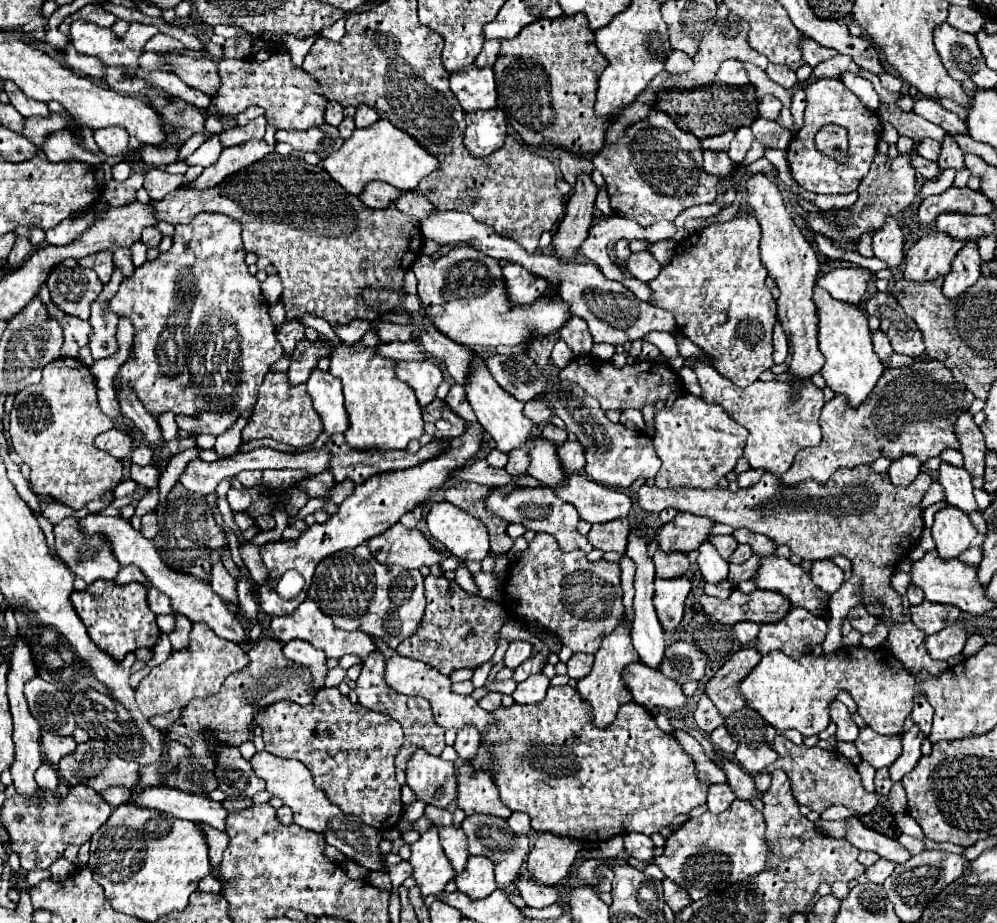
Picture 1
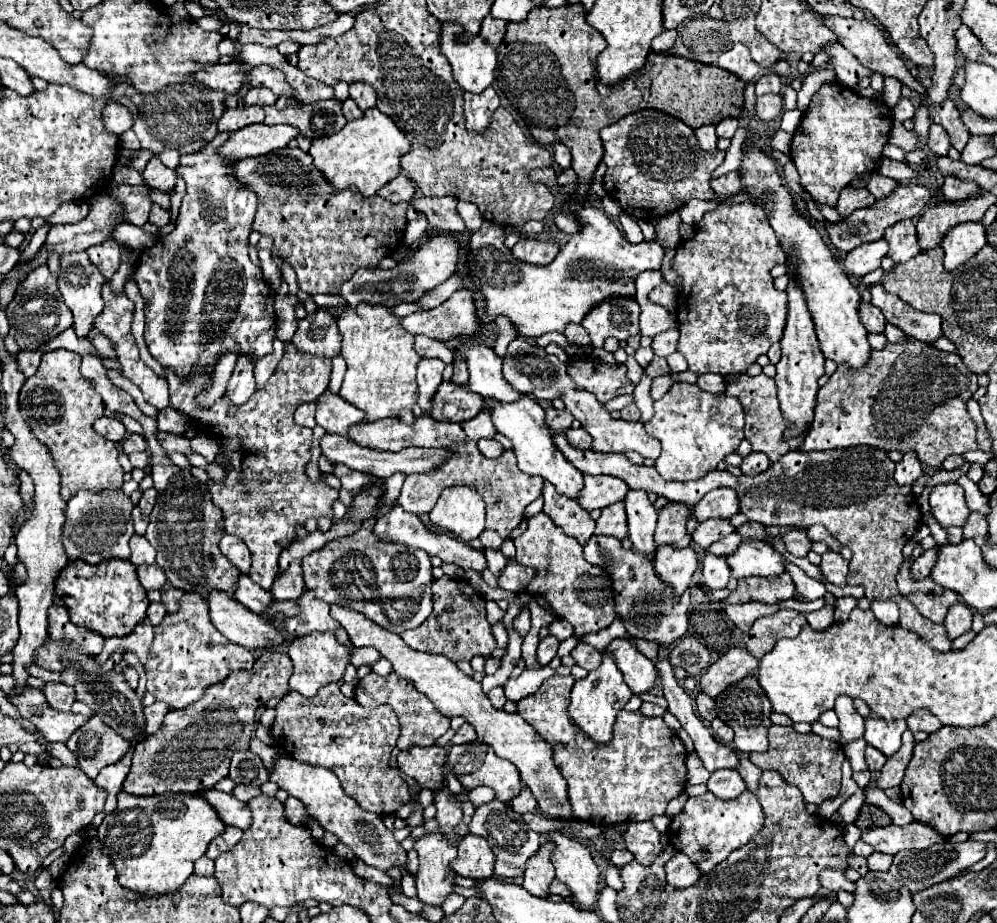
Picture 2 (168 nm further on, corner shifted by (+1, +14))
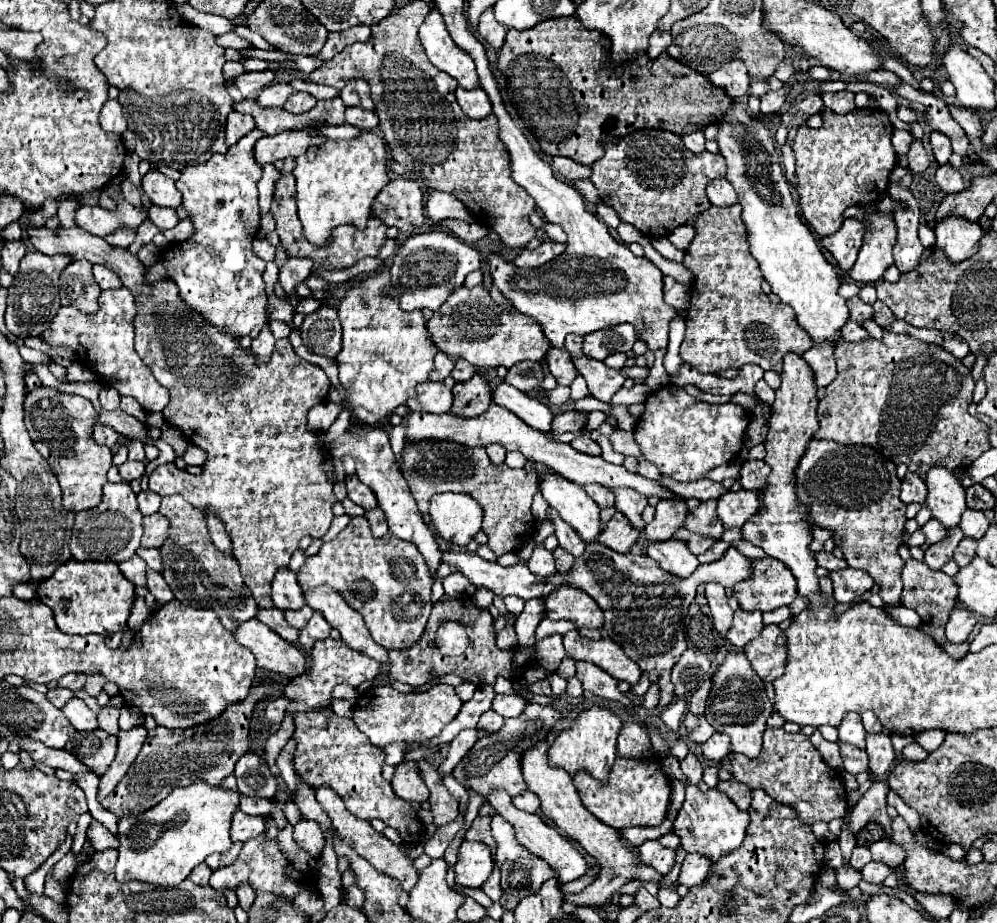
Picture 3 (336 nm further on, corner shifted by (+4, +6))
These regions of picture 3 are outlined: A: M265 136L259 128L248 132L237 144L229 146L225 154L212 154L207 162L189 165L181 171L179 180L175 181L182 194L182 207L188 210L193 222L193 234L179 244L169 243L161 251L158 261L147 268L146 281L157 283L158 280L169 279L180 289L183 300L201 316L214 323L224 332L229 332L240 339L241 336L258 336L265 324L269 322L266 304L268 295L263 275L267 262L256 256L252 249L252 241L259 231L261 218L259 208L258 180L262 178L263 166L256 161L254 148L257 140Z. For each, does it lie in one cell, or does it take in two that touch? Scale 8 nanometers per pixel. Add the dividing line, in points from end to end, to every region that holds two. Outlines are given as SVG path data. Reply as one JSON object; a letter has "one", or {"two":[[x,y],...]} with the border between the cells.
{"A":"one"}

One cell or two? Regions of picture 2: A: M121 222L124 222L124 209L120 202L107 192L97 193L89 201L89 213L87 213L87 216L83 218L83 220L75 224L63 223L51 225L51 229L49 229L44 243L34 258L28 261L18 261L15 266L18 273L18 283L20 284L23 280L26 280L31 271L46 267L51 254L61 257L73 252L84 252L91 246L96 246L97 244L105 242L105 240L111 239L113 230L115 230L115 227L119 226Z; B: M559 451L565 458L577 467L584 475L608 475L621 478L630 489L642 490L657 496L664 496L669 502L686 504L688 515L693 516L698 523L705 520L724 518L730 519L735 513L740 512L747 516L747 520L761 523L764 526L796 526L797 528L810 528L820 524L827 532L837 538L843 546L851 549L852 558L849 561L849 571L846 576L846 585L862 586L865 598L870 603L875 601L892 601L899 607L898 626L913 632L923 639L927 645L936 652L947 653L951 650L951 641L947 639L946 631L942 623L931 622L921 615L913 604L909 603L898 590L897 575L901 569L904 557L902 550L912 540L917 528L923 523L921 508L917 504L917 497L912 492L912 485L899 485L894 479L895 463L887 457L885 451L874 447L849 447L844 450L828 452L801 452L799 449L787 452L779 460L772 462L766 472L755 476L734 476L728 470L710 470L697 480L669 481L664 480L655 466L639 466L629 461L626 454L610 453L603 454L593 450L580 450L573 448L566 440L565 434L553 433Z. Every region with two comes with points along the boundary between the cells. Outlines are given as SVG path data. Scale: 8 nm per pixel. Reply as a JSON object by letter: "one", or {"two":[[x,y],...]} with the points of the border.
{"A":"one","B":{"two":[[687,506],[693,505],[712,489],[725,486],[730,487],[738,497],[738,511]]}}

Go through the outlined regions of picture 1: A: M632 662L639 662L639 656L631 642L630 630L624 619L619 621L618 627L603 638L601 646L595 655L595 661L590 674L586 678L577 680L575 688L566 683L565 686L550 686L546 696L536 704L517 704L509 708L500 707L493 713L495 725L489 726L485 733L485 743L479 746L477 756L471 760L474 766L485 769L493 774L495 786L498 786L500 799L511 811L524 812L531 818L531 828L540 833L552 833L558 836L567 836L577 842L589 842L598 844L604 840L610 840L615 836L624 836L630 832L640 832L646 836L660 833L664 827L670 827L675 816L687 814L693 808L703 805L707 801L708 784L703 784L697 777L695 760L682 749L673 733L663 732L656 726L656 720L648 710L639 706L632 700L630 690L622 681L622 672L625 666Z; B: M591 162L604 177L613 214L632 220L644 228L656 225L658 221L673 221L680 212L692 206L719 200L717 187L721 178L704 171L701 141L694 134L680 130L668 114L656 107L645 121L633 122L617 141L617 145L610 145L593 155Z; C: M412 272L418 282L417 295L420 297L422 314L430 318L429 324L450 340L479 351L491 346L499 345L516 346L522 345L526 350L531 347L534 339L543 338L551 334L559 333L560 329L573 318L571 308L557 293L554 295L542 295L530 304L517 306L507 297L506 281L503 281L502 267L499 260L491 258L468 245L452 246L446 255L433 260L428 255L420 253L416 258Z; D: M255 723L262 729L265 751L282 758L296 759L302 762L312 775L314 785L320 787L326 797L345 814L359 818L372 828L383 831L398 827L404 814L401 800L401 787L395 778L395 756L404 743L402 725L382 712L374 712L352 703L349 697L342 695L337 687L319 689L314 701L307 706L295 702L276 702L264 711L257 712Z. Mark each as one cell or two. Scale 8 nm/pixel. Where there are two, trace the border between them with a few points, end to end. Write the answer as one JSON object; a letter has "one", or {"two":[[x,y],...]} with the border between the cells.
{"A":{"two":[[575,688],[590,706],[591,721],[600,728],[611,723],[624,703],[632,701]]},"B":"one","C":"one","D":"one"}

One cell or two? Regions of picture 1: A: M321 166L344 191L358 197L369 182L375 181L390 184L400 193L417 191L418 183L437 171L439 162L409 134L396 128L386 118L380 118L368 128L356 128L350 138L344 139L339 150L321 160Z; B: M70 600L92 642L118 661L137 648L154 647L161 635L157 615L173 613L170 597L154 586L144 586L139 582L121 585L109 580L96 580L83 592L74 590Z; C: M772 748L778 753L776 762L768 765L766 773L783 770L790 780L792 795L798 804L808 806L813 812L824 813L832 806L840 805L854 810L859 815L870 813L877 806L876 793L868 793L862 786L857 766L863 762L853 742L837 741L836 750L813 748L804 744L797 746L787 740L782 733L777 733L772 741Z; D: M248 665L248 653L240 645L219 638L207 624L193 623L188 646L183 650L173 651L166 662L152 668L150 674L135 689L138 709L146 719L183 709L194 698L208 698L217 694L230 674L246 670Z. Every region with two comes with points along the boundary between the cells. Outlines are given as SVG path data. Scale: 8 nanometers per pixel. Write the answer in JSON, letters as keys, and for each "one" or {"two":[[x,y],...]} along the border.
{"A":"one","B":{"two":[[148,586],[146,588],[146,602],[156,615]]},"C":{"two":[[836,750],[846,758],[856,767]]},"D":"one"}

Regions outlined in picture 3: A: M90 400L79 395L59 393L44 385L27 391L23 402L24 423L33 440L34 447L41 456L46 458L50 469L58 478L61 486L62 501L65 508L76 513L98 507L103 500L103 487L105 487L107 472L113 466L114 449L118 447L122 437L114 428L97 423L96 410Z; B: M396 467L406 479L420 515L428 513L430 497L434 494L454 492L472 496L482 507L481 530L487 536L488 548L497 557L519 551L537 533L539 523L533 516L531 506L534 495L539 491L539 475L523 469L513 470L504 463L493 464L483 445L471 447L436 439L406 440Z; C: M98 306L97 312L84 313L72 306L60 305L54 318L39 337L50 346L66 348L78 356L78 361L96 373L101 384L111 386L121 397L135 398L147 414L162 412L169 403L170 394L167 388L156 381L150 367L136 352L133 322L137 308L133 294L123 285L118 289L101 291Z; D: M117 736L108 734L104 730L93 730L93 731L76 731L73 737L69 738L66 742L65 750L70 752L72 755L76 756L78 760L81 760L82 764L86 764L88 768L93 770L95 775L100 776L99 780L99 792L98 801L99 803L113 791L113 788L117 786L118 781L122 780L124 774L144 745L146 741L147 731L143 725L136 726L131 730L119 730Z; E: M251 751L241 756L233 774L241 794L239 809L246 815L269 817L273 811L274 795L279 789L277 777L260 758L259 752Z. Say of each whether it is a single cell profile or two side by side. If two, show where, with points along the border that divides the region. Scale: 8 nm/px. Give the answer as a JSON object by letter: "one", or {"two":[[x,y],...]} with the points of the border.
{"A":{"two":[[96,423],[92,426],[93,439],[113,449]]},"B":"one","C":"one","D":{"two":[[117,736],[116,753],[109,766],[100,776]]},"E":{"two":[[241,795],[271,798],[273,800]]}}

